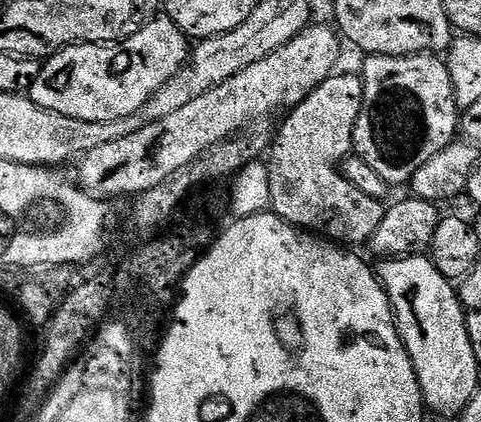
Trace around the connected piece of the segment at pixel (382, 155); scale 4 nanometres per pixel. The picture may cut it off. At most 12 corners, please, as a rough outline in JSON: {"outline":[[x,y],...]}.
{"outline":[[367,55],[354,152],[404,184],[460,124],[445,61]]}

